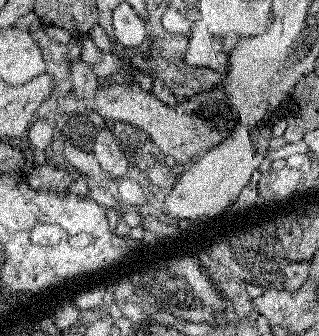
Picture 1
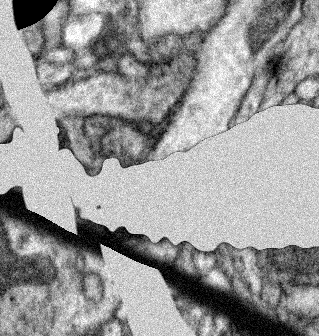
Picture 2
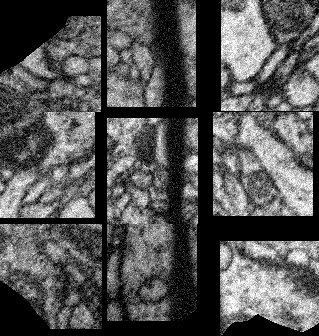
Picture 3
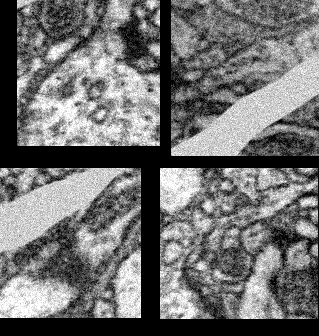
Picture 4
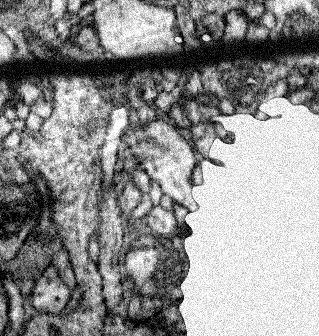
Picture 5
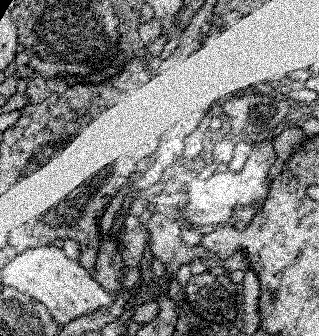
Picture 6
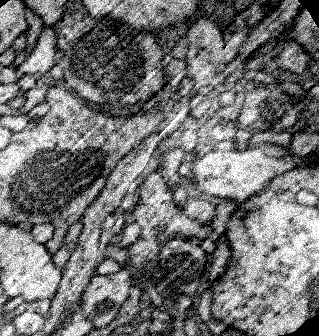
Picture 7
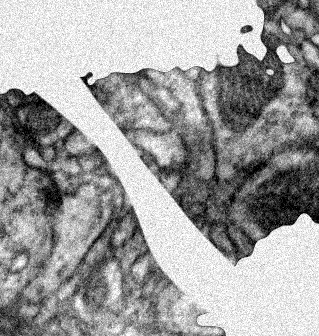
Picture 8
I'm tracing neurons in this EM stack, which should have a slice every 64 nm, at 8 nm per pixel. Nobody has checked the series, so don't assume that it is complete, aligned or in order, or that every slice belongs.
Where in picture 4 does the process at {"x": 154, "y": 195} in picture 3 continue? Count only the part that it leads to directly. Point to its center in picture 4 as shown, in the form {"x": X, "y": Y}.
{"x": 151, "y": 2}

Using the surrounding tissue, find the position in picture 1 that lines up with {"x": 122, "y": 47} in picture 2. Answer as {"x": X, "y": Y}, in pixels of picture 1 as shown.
{"x": 156, "y": 69}

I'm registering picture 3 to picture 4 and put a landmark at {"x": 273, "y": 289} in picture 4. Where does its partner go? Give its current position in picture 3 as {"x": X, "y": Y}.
{"x": 300, "y": 175}

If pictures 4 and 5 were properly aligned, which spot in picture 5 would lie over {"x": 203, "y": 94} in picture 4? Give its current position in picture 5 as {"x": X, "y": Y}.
{"x": 99, "y": 280}

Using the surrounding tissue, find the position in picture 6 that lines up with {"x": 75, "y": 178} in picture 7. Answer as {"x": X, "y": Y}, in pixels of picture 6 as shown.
{"x": 92, "y": 186}

